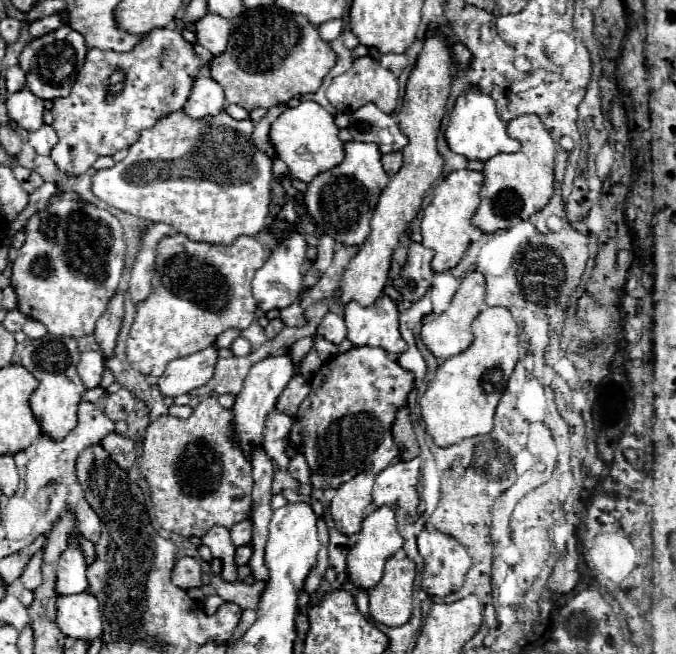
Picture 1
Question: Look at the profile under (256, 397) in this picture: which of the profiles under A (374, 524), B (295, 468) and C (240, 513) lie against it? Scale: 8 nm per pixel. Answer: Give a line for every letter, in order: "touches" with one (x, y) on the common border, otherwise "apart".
A: apart
B: apart
C: touches (233, 433)

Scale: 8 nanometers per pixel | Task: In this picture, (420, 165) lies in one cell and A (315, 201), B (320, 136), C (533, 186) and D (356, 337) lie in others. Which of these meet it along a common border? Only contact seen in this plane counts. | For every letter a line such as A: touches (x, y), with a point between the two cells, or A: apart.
A: touches (374, 211)
B: apart
C: apart
D: touches (362, 305)

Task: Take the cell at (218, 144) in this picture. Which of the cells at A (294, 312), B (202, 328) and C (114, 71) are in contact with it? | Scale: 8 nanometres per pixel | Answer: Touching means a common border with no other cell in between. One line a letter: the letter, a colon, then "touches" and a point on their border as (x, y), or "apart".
A: apart
B: touches (211, 243)
C: touches (153, 125)

